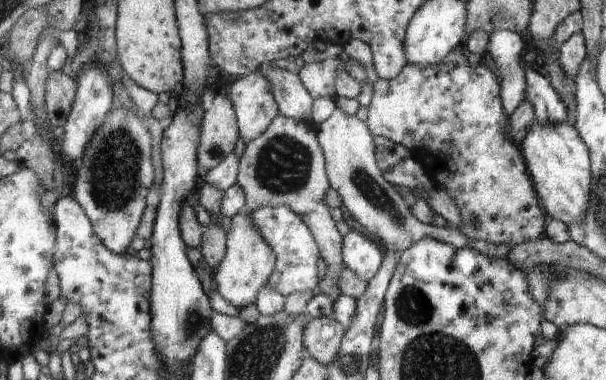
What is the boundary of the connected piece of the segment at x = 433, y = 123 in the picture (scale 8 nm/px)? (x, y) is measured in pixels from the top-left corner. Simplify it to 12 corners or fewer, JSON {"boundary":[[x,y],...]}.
{"boundary":[[466,44],[376,79],[366,127],[468,239],[542,241],[501,84]]}

